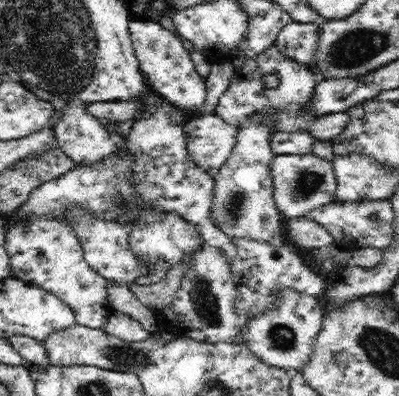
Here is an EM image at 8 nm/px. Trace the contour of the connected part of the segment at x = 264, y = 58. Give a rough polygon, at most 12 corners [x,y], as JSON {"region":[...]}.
{"region":[[278,45],[246,60],[219,97],[217,115],[238,125],[275,111],[278,130],[300,118],[319,74]]}

